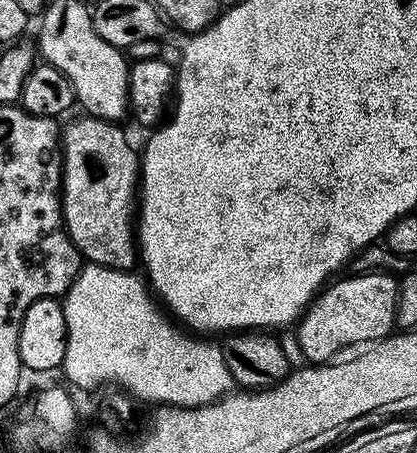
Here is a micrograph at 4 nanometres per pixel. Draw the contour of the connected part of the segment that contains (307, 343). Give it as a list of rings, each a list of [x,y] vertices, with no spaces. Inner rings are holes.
[[[384,270],[354,274],[324,286],[299,320],[297,334],[308,364],[326,365],[338,356],[338,351],[378,343],[396,330],[400,280]]]

